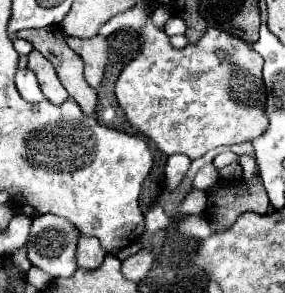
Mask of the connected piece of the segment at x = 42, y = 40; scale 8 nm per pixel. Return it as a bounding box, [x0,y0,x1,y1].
[17,27,97,115]

